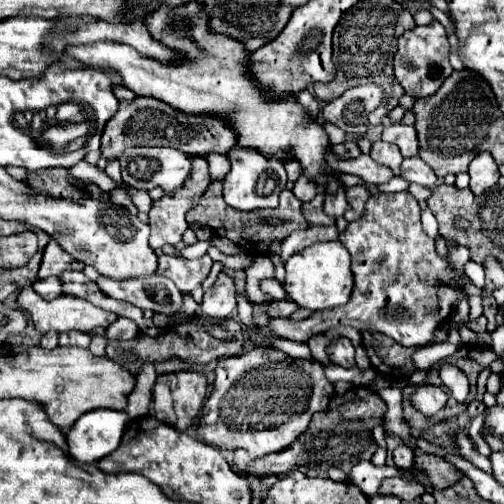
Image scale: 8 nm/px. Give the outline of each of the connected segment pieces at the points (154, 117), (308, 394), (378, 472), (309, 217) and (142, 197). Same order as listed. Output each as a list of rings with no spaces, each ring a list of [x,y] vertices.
[[[137,96],[135,100],[119,102],[117,114],[107,122],[103,138],[101,138],[101,152],[103,158],[113,160],[123,154],[129,146],[169,146],[183,150],[191,156],[203,156],[209,152],[229,152],[235,146],[235,130],[227,126],[227,122],[219,122],[217,118],[203,118],[203,116],[189,116],[183,114],[157,98]]]
[[[255,348],[243,356],[221,358],[215,372],[215,386],[203,406],[197,436],[215,448],[245,448],[253,458],[291,446],[305,432],[311,416],[327,408],[335,392],[319,362],[295,360],[277,348]]]
[[[359,462],[351,468],[349,480],[357,484],[367,496],[375,496],[379,492],[379,486],[383,478],[399,474],[399,468],[395,466],[375,466],[373,462]]]
[[[317,194],[311,202],[305,202],[305,204],[303,204],[303,216],[305,216],[305,220],[307,220],[311,226],[317,226],[317,224],[327,226],[327,224],[333,224],[333,222],[335,222],[335,218],[327,216],[327,214],[323,212],[323,194]]]
[[[123,184],[123,190],[127,192],[127,196],[131,198],[131,202],[135,204],[135,208],[137,208],[139,212],[149,212],[149,210],[151,210],[153,200],[149,198],[147,192],[143,192],[143,190],[135,190],[135,188],[127,186],[127,184]]]

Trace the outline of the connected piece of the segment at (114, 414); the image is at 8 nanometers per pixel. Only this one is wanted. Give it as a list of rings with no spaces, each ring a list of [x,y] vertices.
[[[91,410],[83,414],[67,434],[69,454],[77,462],[95,462],[117,450],[129,416],[117,410]]]

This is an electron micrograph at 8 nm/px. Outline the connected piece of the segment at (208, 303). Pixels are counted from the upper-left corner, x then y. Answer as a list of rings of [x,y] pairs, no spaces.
[[[221,272],[215,280],[215,284],[205,290],[203,302],[201,302],[201,314],[213,320],[225,320],[235,310],[235,284],[233,280]]]

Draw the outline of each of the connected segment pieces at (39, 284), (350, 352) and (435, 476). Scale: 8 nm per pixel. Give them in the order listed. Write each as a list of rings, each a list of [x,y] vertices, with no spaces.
[[[55,276],[55,278],[35,280],[31,286],[33,286],[35,292],[37,292],[41,298],[45,298],[45,300],[51,300],[51,298],[57,298],[57,296],[63,294],[63,292],[61,292],[61,282],[59,282],[57,276]]]
[[[335,338],[329,346],[327,346],[327,356],[333,364],[339,364],[343,368],[351,368],[355,366],[355,348],[351,344],[349,338]]]
[[[415,448],[415,466],[413,468],[423,468],[423,474],[429,478],[431,486],[439,488],[439,490],[455,484],[459,478],[465,476],[461,470],[457,470],[443,456],[427,454],[427,452],[419,450],[419,448]]]

